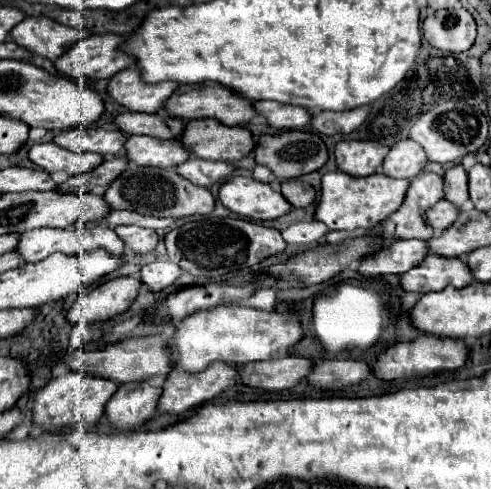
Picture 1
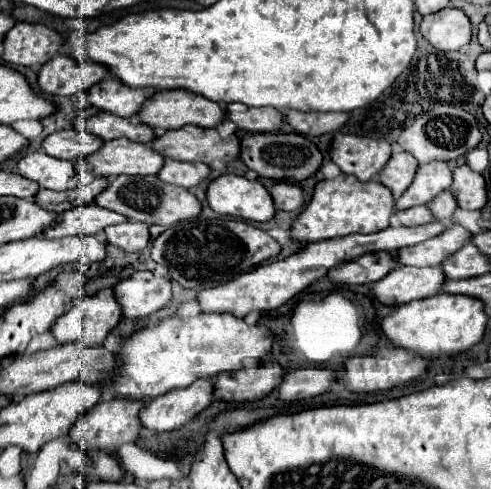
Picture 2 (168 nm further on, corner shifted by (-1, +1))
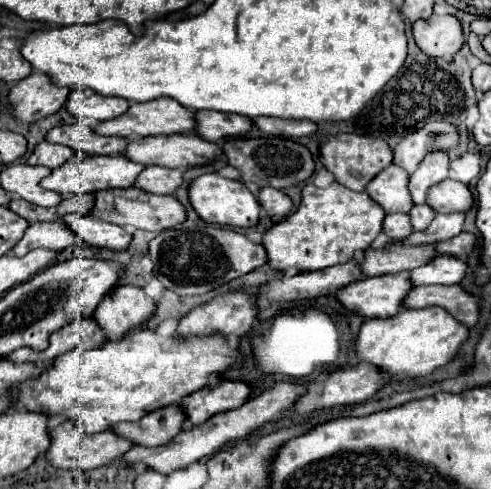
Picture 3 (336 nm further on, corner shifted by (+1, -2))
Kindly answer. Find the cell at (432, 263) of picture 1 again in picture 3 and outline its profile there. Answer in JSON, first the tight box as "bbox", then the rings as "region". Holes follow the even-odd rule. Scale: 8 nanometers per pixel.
{"bbox":[336,272,414,318],"region":[[[410,272],[366,278],[350,288],[340,288],[336,298],[352,312],[366,318],[386,318],[402,310],[404,298],[414,288]]]}

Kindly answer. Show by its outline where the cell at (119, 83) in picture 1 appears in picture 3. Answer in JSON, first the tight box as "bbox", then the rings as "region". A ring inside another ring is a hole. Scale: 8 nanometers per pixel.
{"bbox":[66,88,130,122],"region":[[[76,88],[72,90],[66,106],[78,120],[104,122],[122,116],[130,108],[130,102],[114,96],[102,96],[90,88]]]}

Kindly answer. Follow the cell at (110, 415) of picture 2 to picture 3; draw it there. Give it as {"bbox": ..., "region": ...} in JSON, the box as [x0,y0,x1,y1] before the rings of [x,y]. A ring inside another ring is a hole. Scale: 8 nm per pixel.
{"bbox":[46,420,132,470],"region":[[[60,420],[50,428],[52,444],[46,452],[46,458],[50,460],[52,466],[56,468],[72,468],[72,470],[92,470],[98,466],[104,466],[120,456],[124,456],[130,448],[132,442],[128,438],[118,436],[112,430],[104,430],[100,434],[84,434],[74,420]]]}

